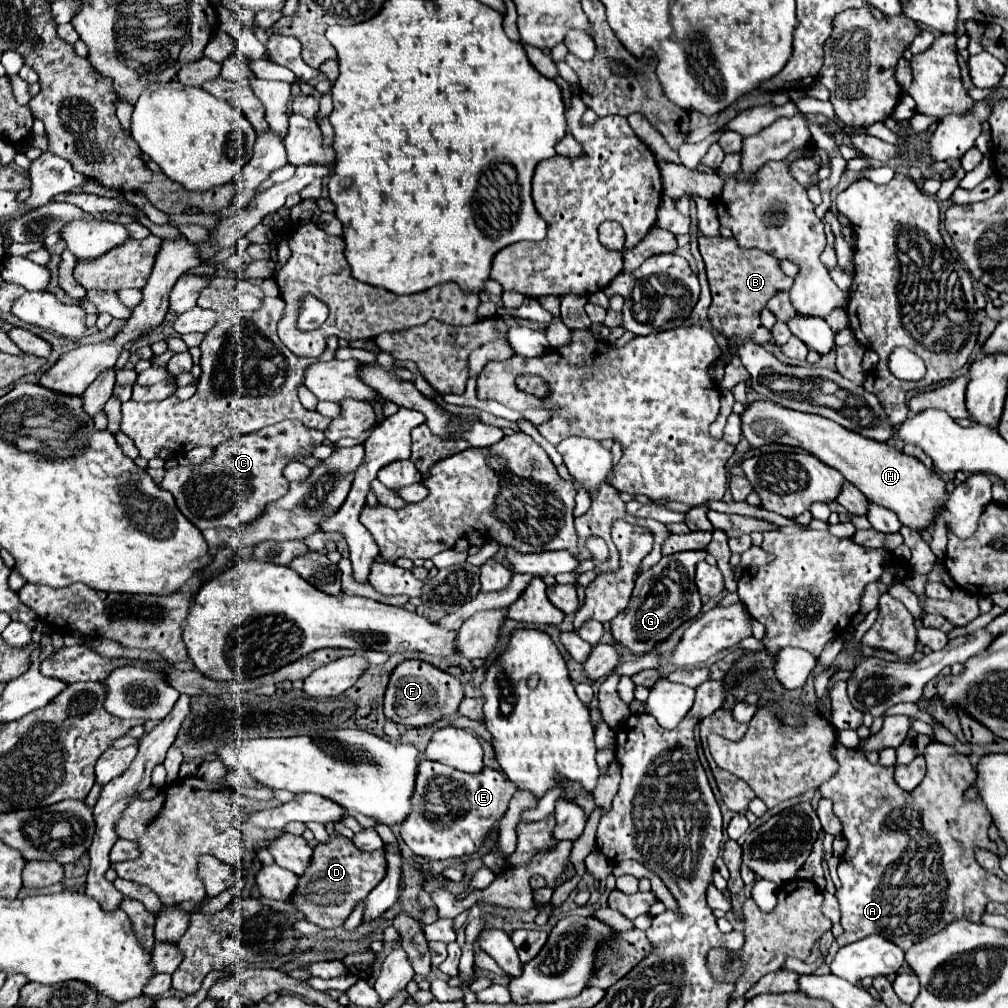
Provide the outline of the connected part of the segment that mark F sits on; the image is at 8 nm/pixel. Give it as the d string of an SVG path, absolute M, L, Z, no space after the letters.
M403 661L391 673L383 709L389 721L403 725L407 729L423 729L423 727L429 727L433 721L453 715L459 709L459 703L463 701L463 697L465 697L463 687L455 677L423 661Z

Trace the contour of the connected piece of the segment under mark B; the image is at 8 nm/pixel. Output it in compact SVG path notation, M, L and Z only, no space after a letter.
M701 231L699 251L705 261L707 279L713 295L713 303L709 307L711 325L729 341L769 343L771 333L761 325L761 311L777 291L789 291L793 287L793 279L781 271L779 259L763 253L761 249L741 249L733 237L707 237Z

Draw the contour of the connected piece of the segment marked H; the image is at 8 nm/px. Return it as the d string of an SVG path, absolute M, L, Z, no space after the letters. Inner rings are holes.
M771 401L751 403L741 417L743 435L747 437L751 447L779 443L809 451L819 461L837 469L851 485L855 485L865 495L867 501L897 513L901 525L909 529L923 531L933 527L937 513L947 503L945 481L937 475L935 469L927 469L919 459L905 455L903 451L897 451L887 443L877 443L855 431L843 429L831 419L771 405Z

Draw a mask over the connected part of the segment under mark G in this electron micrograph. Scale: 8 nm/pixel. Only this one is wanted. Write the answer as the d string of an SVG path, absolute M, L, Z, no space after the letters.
M675 553L671 557L661 557L657 565L643 571L635 581L635 589L627 609L611 621L615 645L629 647L633 655L649 653L657 643L669 639L677 627L697 617L703 603L693 577L695 565L701 559L705 559L705 553Z

